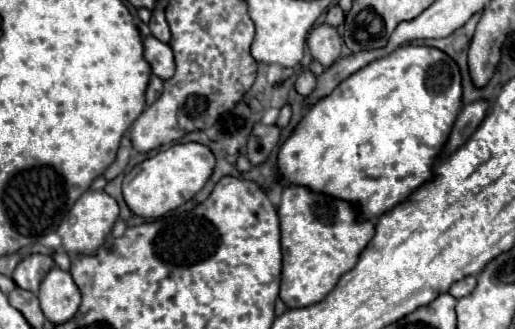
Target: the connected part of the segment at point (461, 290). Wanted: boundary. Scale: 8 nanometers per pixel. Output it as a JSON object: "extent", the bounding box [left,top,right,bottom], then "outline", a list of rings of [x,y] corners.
{"extent":[449,276,477,298],"outline":[[[467,276],[467,278],[459,280],[459,282],[455,282],[455,284],[451,286],[449,294],[455,296],[455,298],[463,298],[463,296],[471,294],[471,292],[475,290],[475,286],[477,286],[477,276]]]}

